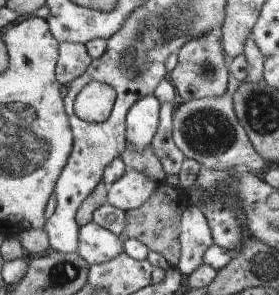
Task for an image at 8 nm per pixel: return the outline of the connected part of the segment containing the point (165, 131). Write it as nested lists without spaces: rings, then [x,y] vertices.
[[[163,102],[160,104],[158,128],[152,139],[155,155],[161,161],[166,174],[178,174],[185,160],[183,152],[175,145],[172,138],[172,123],[175,110],[176,103]]]

